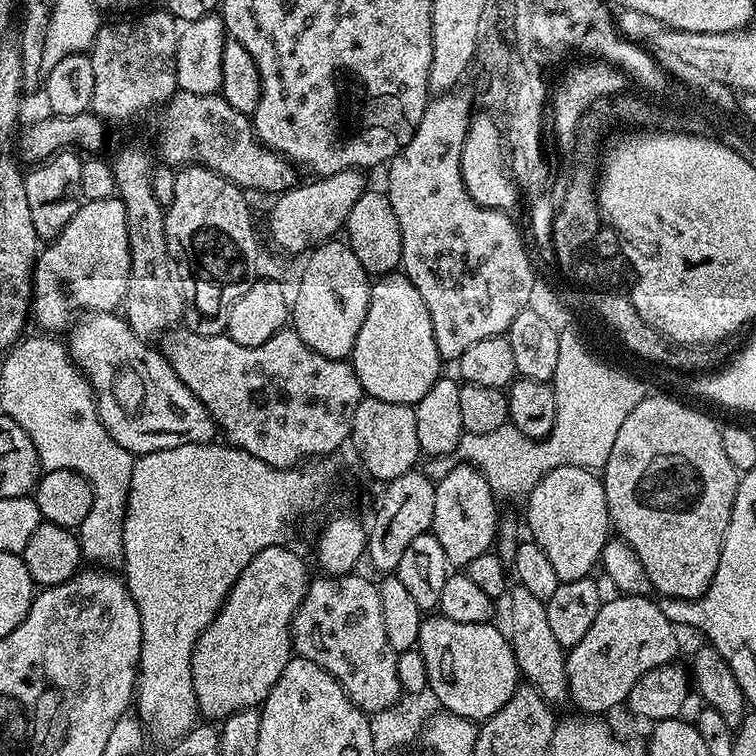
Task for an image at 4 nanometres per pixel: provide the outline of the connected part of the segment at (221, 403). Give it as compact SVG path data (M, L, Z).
M180 326L159 337L158 348L174 374L215 418L219 431L228 435L227 443L246 454L254 454L254 458L272 468L290 469L309 458L328 458L324 456L349 443L354 410L358 410L358 402L366 395L364 387L348 360L326 358L310 350L291 327L281 328L274 338L266 338L262 346L238 346L226 334L203 336Z

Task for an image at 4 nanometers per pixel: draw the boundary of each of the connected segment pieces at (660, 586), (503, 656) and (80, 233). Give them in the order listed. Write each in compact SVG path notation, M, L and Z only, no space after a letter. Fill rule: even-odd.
M652 394L645 395L642 402L638 402L638 406L634 406L634 410L630 410L630 414L626 414L626 422L622 422L622 430L618 430L618 438L614 438L614 450L610 450L610 458L604 463L602 469L602 483L604 486L604 493L606 494L606 506L608 507L608 519L611 527L614 529L615 535L622 539L632 548L633 552L637 554L639 562L642 564L642 570L645 571L645 578L648 580L649 585L664 595L664 598L668 600L697 600L699 596L704 595L704 591L710 586L710 582L714 578L714 574L718 570L718 562L720 561L720 555L722 554L722 542L726 538L726 530L730 526L730 514L734 510L734 498L736 497L736 491L740 485L740 476L738 475L736 468L730 466L730 458L726 458L726 449L722 447L722 434L720 433L721 425L716 420L708 422L707 411L702 410L699 412L696 408L691 408L688 404L683 404L680 400L671 400L668 396L652 396Z
M439 614L421 619L418 650L426 662L427 691L436 695L443 711L483 722L510 702L518 686L518 669L509 637L496 627L495 623L450 622Z
M120 199L81 203L78 214L45 248L48 249L37 255L36 271L32 274L30 309L45 333L63 333L69 327L71 312L110 312L123 305L130 278L130 250L126 206Z

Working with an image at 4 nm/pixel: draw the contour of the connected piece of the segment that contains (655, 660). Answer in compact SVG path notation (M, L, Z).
M620 594L616 598L601 603L598 618L594 618L590 630L586 630L582 642L566 652L568 694L571 703L576 703L584 714L604 714L600 712L608 712L619 704L621 707L642 674L663 668L677 659L677 629L663 607L647 600L644 594Z

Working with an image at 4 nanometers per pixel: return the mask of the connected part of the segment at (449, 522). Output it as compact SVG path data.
M463 462L457 465L457 468L456 465L449 467L448 473L435 481L434 518L430 531L438 538L438 546L442 546L449 565L467 566L478 558L478 554L486 554L495 545L498 500L478 469Z

